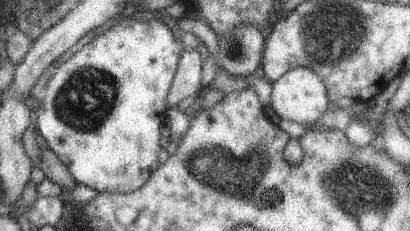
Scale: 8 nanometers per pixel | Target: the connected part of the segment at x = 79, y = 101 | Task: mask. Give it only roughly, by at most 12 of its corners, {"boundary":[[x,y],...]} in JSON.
{"boundary":[[125,18],[60,64],[33,112],[76,184],[159,165],[183,50]]}

